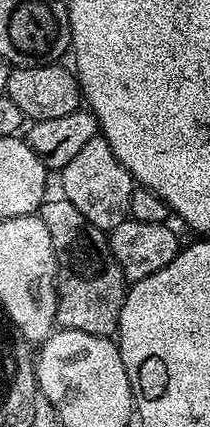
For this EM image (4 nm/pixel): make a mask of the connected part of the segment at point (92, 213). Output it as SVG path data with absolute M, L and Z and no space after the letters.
M97 135L89 139L85 147L81 147L81 151L77 151L73 159L69 159L67 166L61 171L61 177L62 196L69 203L73 203L73 207L77 207L77 211L81 211L81 215L85 215L89 223L93 223L93 227L110 231L117 227L117 223L130 218L131 196L137 188L137 182L131 172L119 162L117 155L113 155L103 136Z

